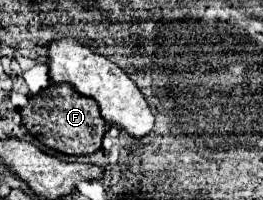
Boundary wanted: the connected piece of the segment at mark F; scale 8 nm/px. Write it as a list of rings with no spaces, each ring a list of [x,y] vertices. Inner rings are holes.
[[[51,84],[43,92],[29,98],[29,104],[19,110],[25,128],[47,148],[61,154],[87,156],[101,148],[101,140],[107,132],[107,122],[99,114],[99,106],[93,98],[77,94],[67,84]]]

